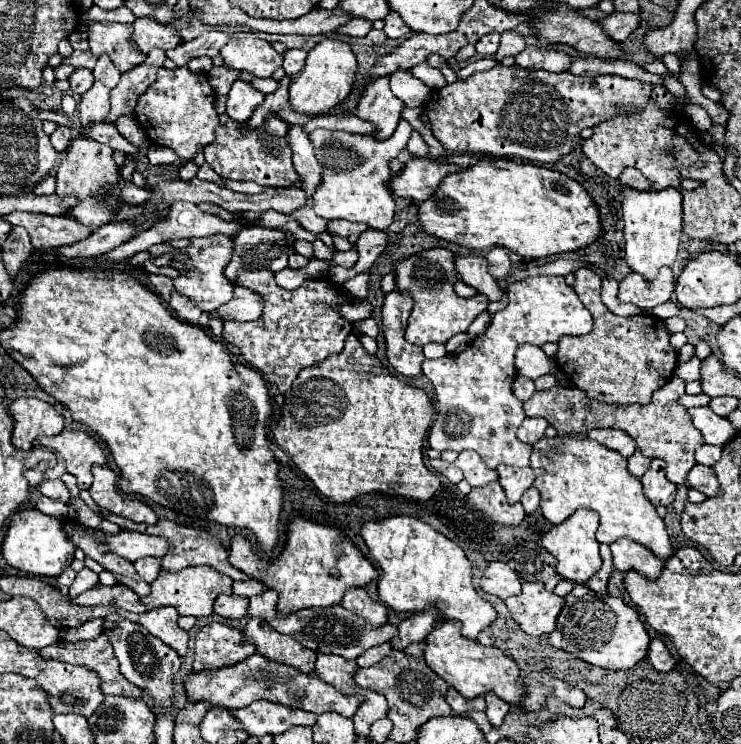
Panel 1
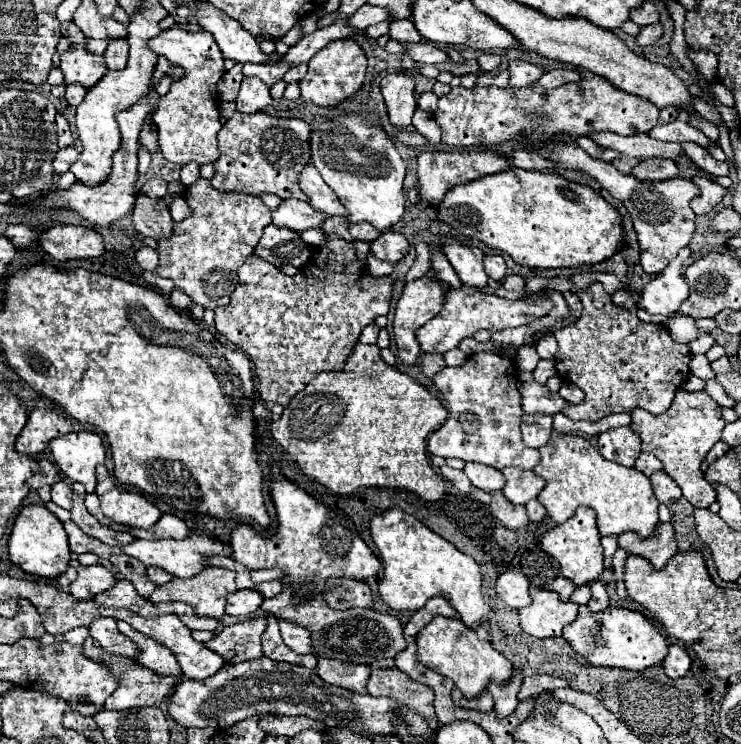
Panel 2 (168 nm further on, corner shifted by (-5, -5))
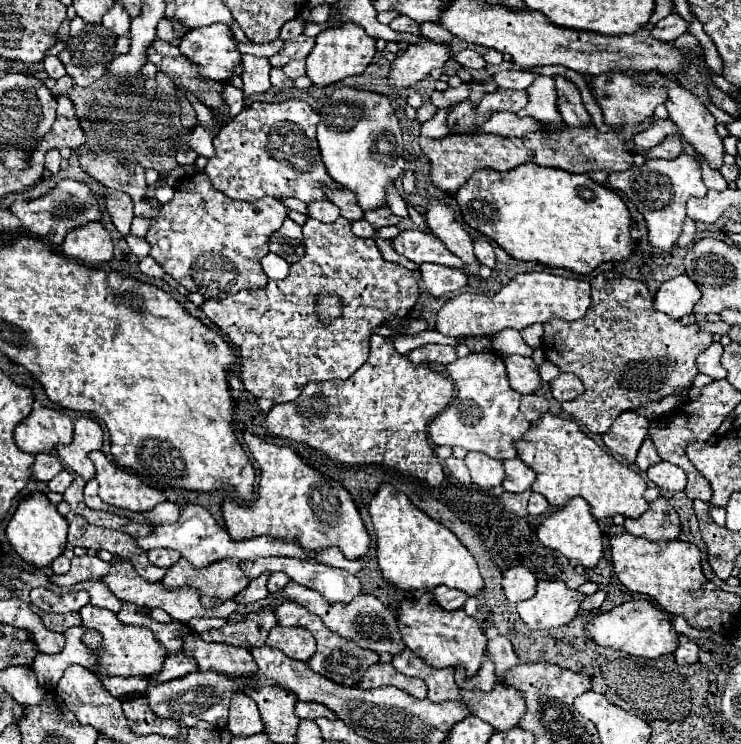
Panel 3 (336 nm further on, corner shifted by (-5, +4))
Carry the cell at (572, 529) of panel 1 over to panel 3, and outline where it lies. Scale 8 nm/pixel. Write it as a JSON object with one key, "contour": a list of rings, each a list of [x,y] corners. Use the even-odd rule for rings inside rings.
{"contour":[[[581,497],[571,499],[561,511],[549,515],[543,521],[543,525],[537,529],[537,537],[545,547],[561,551],[569,559],[571,567],[575,567],[575,565],[595,567],[603,555],[603,533],[595,521],[595,517],[591,515],[589,503]]]}

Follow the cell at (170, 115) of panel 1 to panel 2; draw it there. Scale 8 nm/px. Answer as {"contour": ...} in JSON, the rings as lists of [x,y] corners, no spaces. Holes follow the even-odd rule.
{"contour":[[[173,27],[163,30],[159,36],[149,40],[149,48],[159,56],[165,56],[173,63],[184,68],[184,76],[175,82],[167,96],[159,98],[159,108],[153,114],[153,122],[159,132],[159,148],[169,162],[175,164],[207,164],[219,158],[217,132],[221,130],[221,114],[215,106],[217,82],[225,74],[223,56],[213,40],[213,34],[205,30],[189,32]],[[205,40],[205,42],[203,42]]]}

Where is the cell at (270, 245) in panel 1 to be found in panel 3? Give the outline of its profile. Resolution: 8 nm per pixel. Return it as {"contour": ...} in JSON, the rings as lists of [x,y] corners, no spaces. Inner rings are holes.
{"contour":[[[287,217],[283,221],[281,229],[277,229],[269,237],[269,251],[281,255],[289,263],[295,263],[297,259],[301,259],[301,255],[305,251],[303,249],[303,233],[301,233],[301,227]]]}

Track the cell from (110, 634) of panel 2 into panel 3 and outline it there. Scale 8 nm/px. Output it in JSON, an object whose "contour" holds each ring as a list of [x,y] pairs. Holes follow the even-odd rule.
{"contour":[[[87,604],[79,611],[82,616],[82,625],[93,628],[101,633],[103,643],[99,649],[93,649],[93,655],[97,657],[97,669],[101,677],[145,677],[153,675],[153,671],[161,671],[161,659],[165,659],[165,651],[161,651],[161,645],[153,637],[153,633],[147,627],[139,625],[123,625],[115,613],[109,609],[95,607]]]}

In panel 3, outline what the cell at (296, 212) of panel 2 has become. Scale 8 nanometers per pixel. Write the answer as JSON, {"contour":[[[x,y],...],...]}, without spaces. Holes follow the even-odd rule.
{"contour":[[[313,201],[307,203],[307,215],[321,223],[333,223],[339,217],[339,207],[331,201]]]}

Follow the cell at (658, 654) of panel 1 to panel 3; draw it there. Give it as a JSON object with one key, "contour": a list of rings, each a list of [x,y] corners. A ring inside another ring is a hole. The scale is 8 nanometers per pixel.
{"contour":[[[679,635],[679,645],[677,645],[675,653],[673,653],[675,663],[679,663],[679,665],[691,665],[691,663],[697,663],[697,659],[699,659],[697,653],[699,653],[697,643],[691,641],[691,639],[687,639],[687,637],[683,637],[683,635]]]}

